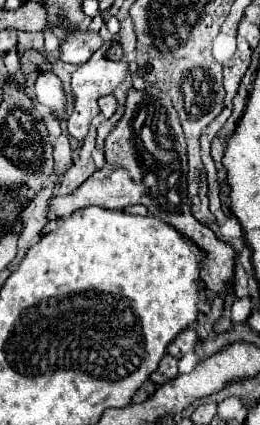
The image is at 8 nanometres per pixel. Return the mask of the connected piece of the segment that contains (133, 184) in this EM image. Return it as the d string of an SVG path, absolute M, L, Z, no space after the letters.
M147 85L145 91L137 91L133 87L127 91L125 113L105 139L105 161L105 167L97 169L75 191L63 197L53 197L51 213L57 217L69 217L73 211L89 205L99 205L103 209L125 209L127 205L141 203L153 217L159 217L177 229L189 243L205 253L201 263L201 281L209 291L225 295L235 273L235 251L191 215L187 197L187 143L167 91L155 85Z

